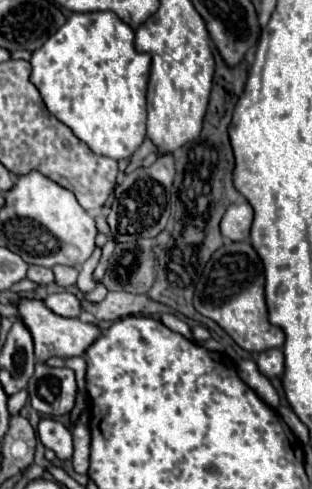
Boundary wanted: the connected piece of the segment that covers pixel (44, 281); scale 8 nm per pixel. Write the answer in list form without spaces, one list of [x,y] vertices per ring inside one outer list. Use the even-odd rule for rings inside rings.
[[[29,266],[27,278],[33,280],[35,284],[39,284],[39,286],[49,286],[49,284],[55,282],[55,276],[53,276],[51,268],[45,268],[45,266]]]

